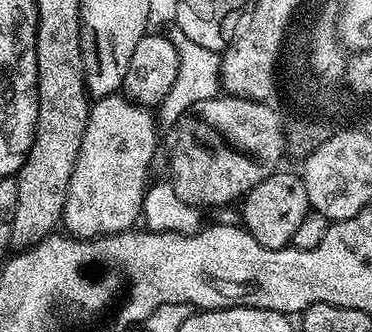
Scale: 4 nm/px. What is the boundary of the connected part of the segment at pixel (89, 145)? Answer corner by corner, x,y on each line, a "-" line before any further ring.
124,95
103,96
90,103
87,130
83,130
79,156
75,158
75,168
71,170
65,205
61,211
63,228
68,235
78,240
93,240
97,236
128,232
136,225
133,224
136,220
138,223
145,190
151,180
149,163
157,152
157,128
159,124
154,113
125,99

